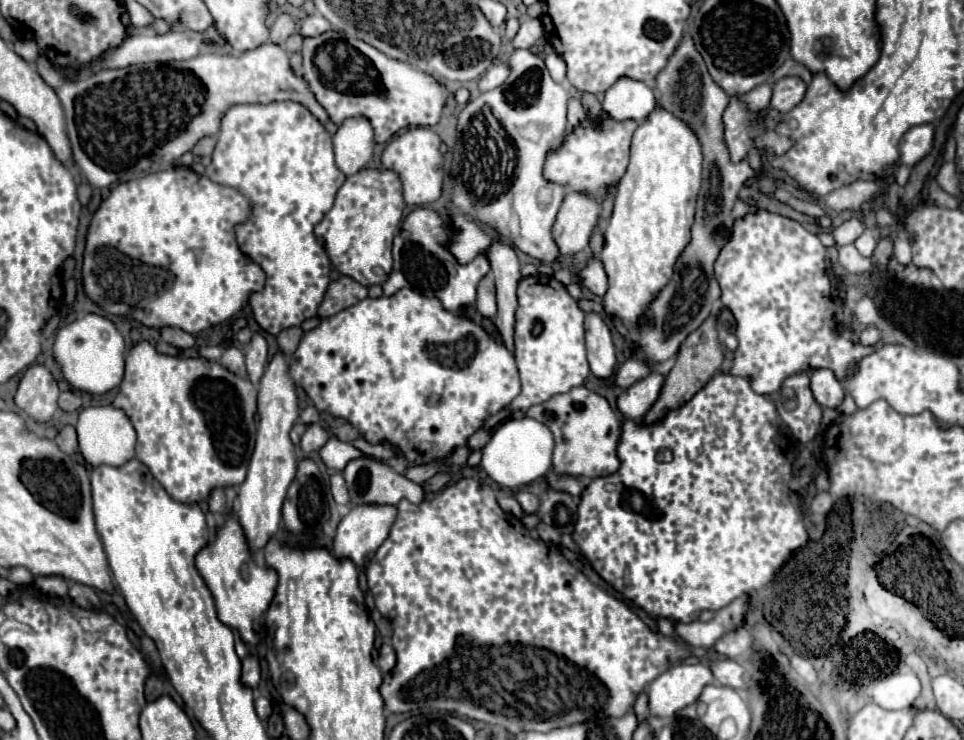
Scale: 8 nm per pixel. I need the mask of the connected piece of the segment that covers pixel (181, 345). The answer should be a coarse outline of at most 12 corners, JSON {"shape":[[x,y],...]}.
{"shape":[[164,327],[162,339],[178,349],[194,347],[194,335]]}

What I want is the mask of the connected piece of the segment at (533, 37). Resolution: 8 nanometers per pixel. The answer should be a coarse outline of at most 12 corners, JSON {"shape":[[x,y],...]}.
{"shape":[[524,19],[514,47],[536,45],[544,37],[540,19]]}

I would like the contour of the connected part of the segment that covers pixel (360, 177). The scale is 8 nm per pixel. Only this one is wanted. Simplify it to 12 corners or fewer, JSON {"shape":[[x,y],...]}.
{"shape":[[362,169],[316,225],[366,287],[392,271],[404,207],[394,171]]}

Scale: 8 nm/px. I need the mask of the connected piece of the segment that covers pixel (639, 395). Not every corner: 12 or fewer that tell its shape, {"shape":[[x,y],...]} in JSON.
{"shape":[[656,371],[624,389],[616,401],[624,419],[640,423],[660,395]]}

